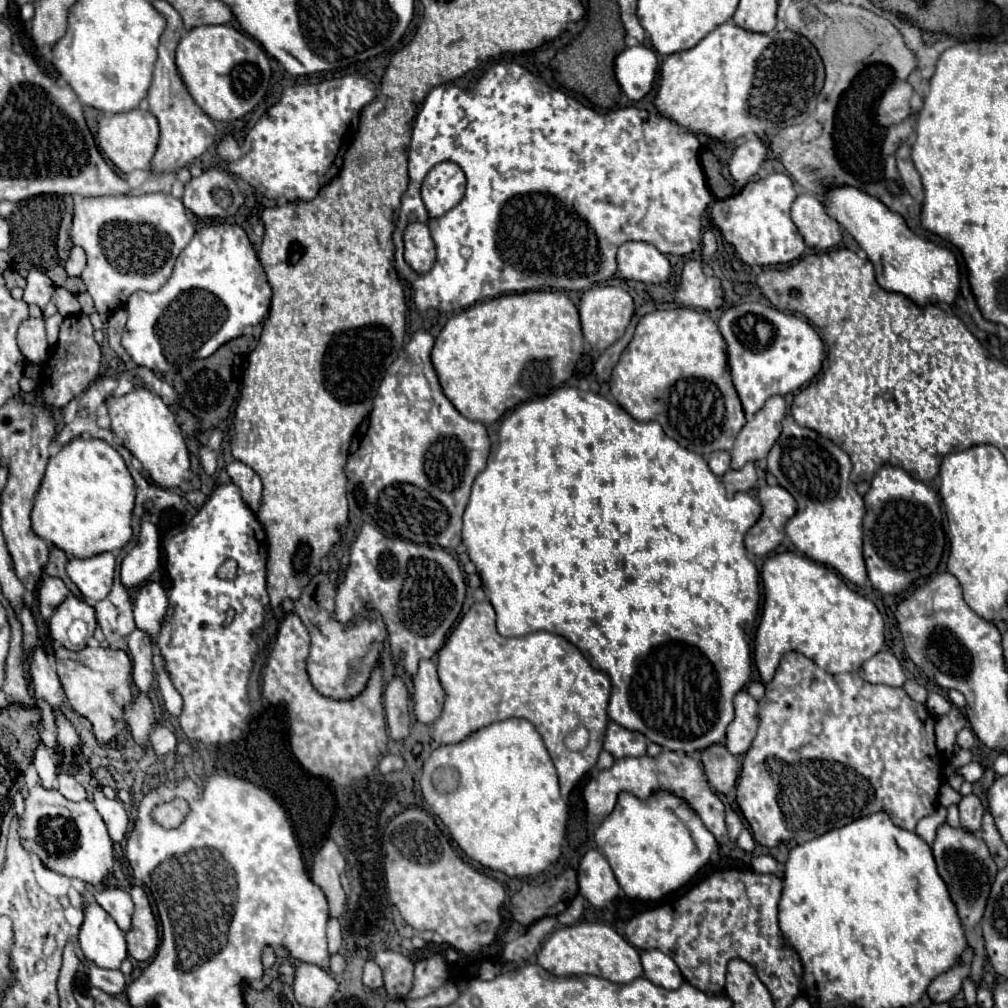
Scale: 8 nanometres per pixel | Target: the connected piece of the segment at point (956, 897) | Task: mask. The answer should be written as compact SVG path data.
M943 824L943 826L939 826L937 838L931 848L933 848L939 876L947 884L949 896L957 908L957 916L959 916L963 928L965 930L977 928L983 918L983 912L985 912L991 884L997 874L997 866L985 846L985 842L975 834L967 834L961 828L951 828L949 824Z

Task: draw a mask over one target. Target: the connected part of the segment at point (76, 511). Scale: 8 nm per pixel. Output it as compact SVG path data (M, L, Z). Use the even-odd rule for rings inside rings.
M75 438L69 444L65 444L57 456L49 458L31 512L33 532L43 540L51 542L55 548L75 558L91 558L95 554L115 552L121 550L131 540L133 502L135 502L135 484L121 454L115 448L111 448L105 440Z

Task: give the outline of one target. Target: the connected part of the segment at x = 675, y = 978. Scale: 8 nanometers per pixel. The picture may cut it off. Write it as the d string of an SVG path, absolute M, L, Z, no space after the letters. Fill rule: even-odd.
M643 950L641 964L643 964L645 978L651 980L655 986L675 990L683 982L683 976L681 976L677 964L673 962L673 958L659 950Z

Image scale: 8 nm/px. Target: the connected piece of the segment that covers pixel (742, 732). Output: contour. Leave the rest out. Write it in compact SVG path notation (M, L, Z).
M741 690L735 696L735 718L727 726L725 734L727 750L733 756L743 756L749 750L751 742L755 740L757 726L759 726L757 700L747 690Z

